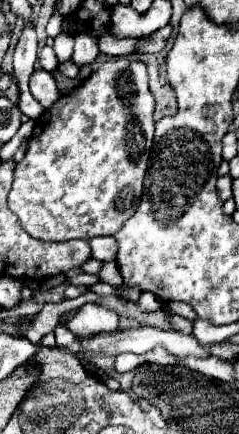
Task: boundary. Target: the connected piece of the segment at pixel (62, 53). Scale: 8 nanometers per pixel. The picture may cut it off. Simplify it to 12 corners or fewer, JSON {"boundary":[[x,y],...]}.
{"boundary":[[56,37],[54,51],[58,63],[72,57],[74,37]]}

